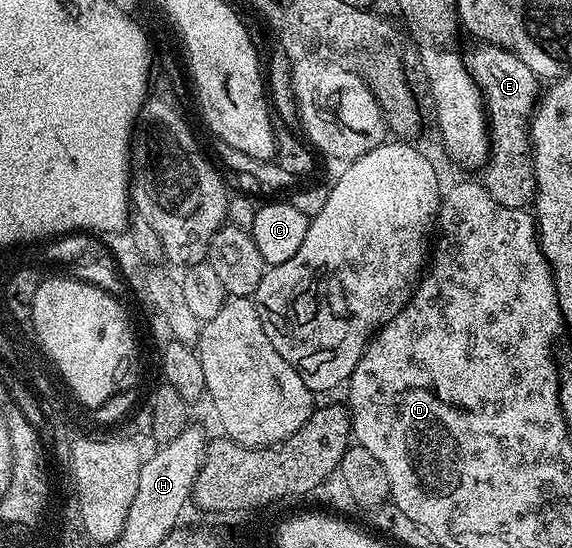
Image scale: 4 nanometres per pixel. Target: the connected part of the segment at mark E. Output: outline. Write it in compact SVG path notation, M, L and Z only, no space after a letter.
M475 44L471 51L463 54L467 71L475 77L475 83L483 94L489 133L491 153L482 171L484 188L505 208L526 210L535 200L535 163L531 156L531 116L541 97L541 79L513 52L500 46Z

